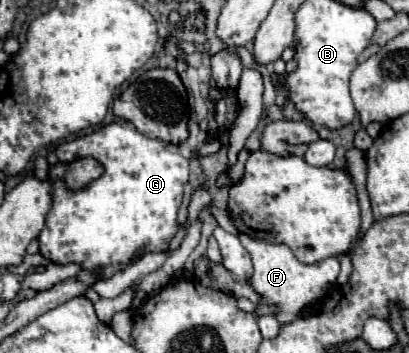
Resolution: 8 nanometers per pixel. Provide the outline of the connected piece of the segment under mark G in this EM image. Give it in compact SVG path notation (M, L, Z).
M128 121L110 123L72 141L64 141L56 147L56 155L60 161L90 155L104 165L104 175L98 181L90 183L88 189L78 193L68 191L64 183L56 183L54 205L46 219L46 227L38 237L40 253L48 261L60 265L80 263L84 269L98 271L101 279L109 279L131 263L132 255L164 251L168 247L168 241L178 231L176 213L182 203L184 185L188 183L188 159L176 155L176 151L170 151L168 143L138 133Z

